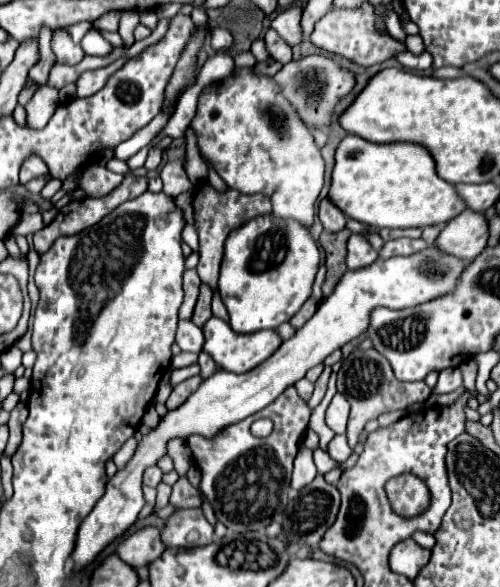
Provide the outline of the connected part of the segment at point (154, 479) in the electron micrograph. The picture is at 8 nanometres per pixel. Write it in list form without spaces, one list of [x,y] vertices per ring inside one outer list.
[[[158,466],[148,468],[146,474],[144,474],[144,484],[150,486],[150,488],[156,488],[160,482],[162,482],[162,470]]]

